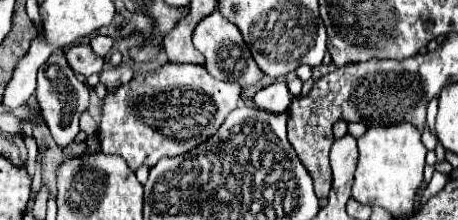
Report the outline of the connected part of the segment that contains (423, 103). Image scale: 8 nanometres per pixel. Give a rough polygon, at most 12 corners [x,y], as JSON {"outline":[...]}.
{"outline":[[426,55],[320,77],[288,107],[288,141],[318,199],[336,121],[424,131]]}

